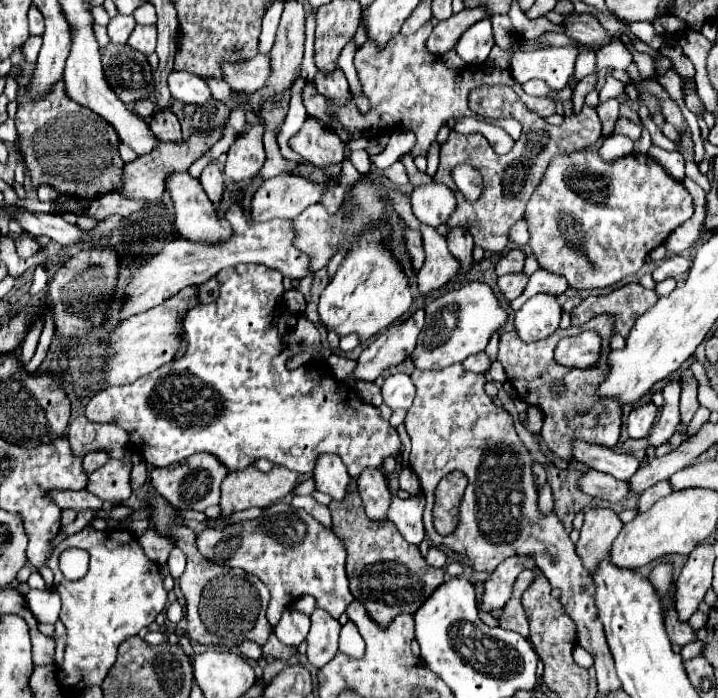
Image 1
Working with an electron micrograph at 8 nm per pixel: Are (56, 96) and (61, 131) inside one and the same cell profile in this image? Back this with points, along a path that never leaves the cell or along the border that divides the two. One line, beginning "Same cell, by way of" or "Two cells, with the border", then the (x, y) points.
Same cell, by way of (56, 109)

